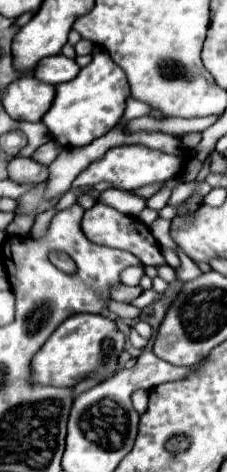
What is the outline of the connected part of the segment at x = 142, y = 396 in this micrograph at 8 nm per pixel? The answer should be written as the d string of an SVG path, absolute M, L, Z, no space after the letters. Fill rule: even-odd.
M139 389L135 394L133 394L133 406L135 406L135 410L139 412L139 414L143 414L145 412L145 408L147 408L149 400L149 393L146 390Z

